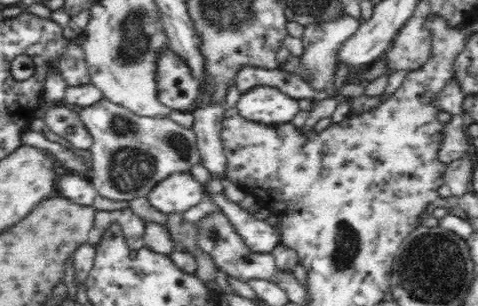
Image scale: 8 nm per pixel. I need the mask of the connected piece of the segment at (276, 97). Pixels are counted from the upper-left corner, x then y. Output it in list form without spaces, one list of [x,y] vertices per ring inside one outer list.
[[[253,85],[243,89],[236,109],[243,118],[263,123],[291,122],[300,111],[299,99],[274,85]]]

